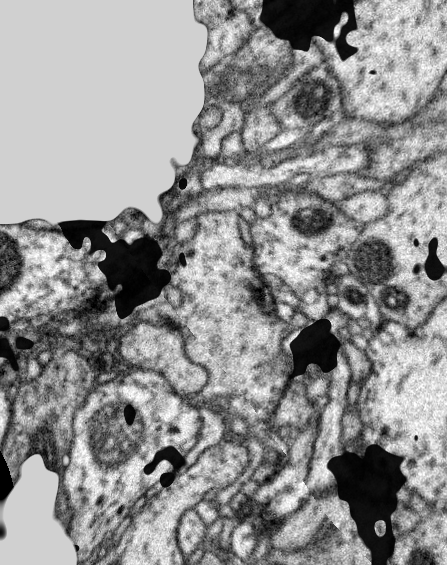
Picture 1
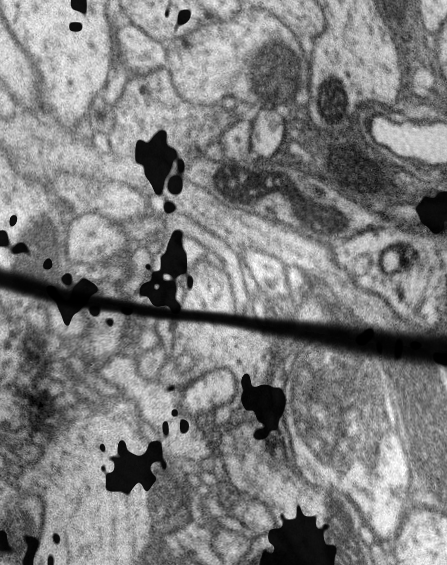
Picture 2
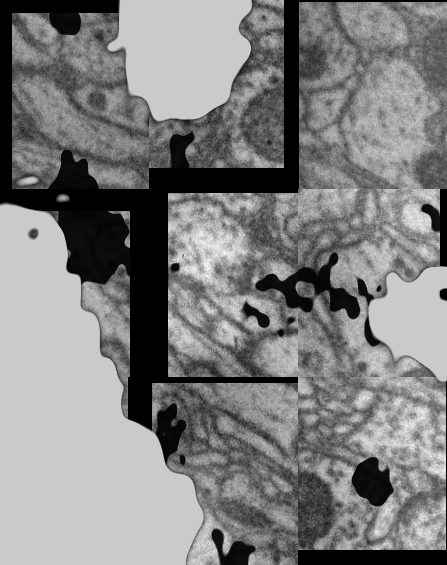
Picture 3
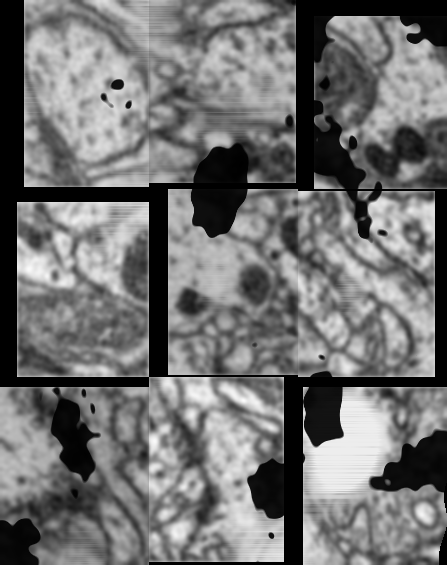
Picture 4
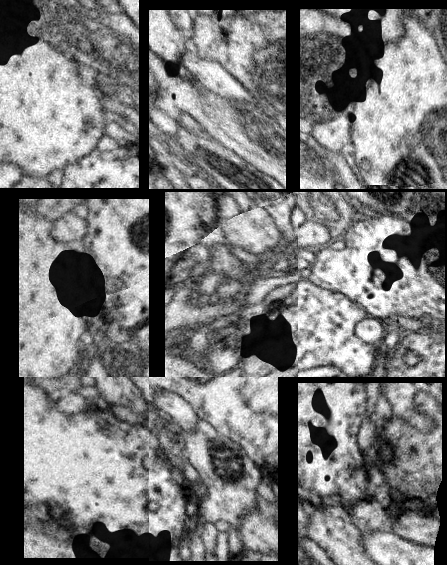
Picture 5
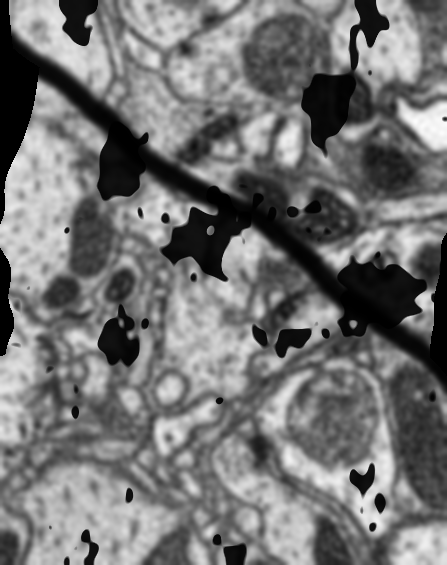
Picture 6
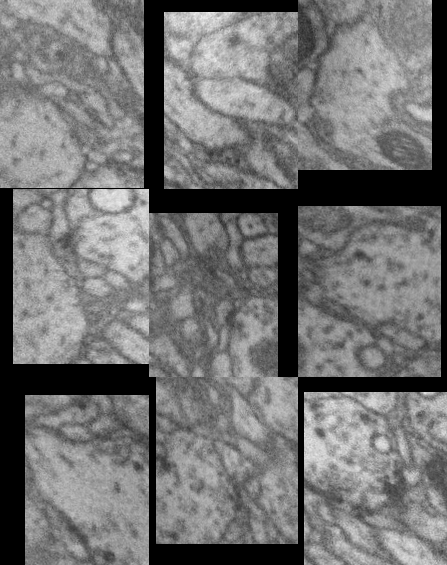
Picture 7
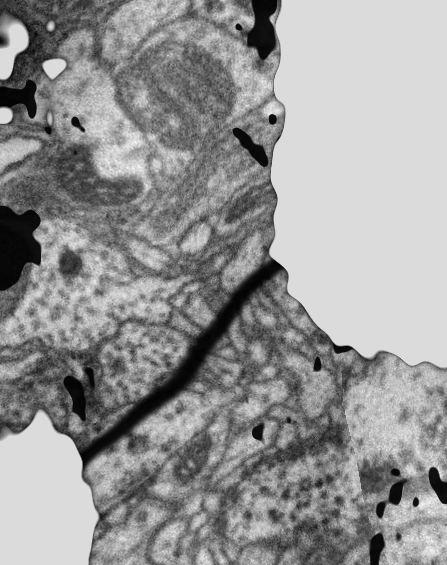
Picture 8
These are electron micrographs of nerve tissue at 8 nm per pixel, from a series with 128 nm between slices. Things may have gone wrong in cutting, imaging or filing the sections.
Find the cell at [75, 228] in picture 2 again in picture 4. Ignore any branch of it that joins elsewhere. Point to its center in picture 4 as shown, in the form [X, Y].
[251, 227]

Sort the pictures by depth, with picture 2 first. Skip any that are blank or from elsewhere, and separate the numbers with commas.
2, 6, 1, 4, 8, 5, 7, 3

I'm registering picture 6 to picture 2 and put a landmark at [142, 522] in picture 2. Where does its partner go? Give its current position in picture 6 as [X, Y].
[144, 534]

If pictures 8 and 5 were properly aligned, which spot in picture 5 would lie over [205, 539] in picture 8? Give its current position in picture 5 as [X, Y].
[208, 527]

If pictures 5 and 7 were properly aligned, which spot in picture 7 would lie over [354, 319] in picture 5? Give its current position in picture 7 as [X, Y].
[352, 343]

